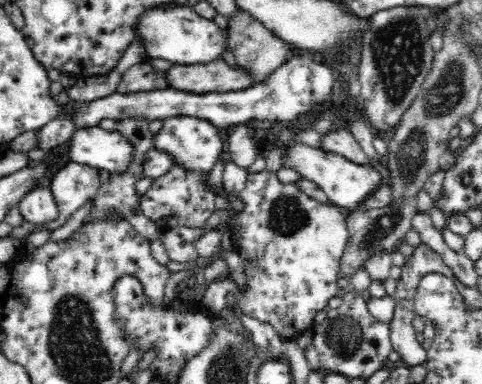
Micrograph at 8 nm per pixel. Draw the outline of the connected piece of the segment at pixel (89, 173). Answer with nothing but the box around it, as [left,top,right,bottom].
[45,161,100,230]

